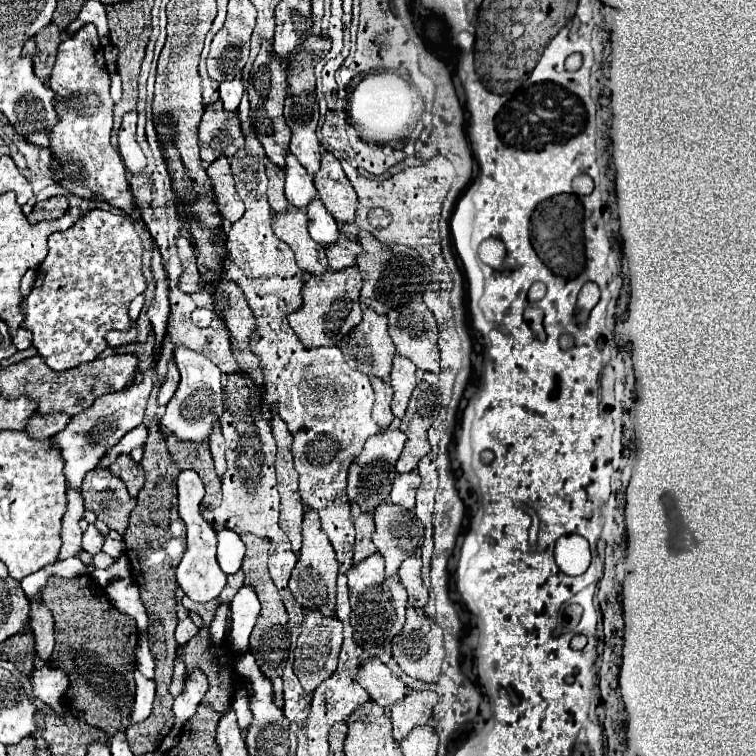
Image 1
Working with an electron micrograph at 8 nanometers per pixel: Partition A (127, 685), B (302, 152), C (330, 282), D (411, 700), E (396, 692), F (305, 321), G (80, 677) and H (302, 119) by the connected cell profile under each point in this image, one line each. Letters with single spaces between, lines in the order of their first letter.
A G
B H
C F
D
E

